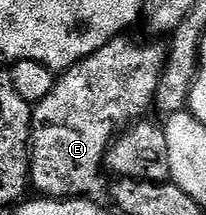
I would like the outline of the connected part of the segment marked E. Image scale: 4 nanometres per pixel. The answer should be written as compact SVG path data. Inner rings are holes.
M121 36L110 40L102 48L98 48L98 52L94 52L88 58L84 58L78 64L74 64L69 70L63 71L57 77L54 88L50 88L50 96L46 96L46 100L35 103L32 111L32 141L30 143L30 182L33 187L37 186L41 195L49 198L83 198L91 195L92 189L100 182L100 169L103 171L106 166L108 157L108 147L112 144L112 139L117 134L122 133L133 125L137 120L143 119L144 114L149 109L153 109L156 101L156 93L158 92L158 84L160 77L164 71L164 62L168 58L167 49L163 45L161 47L156 40L148 40L152 42L139 42L136 38L128 38L129 36Z

